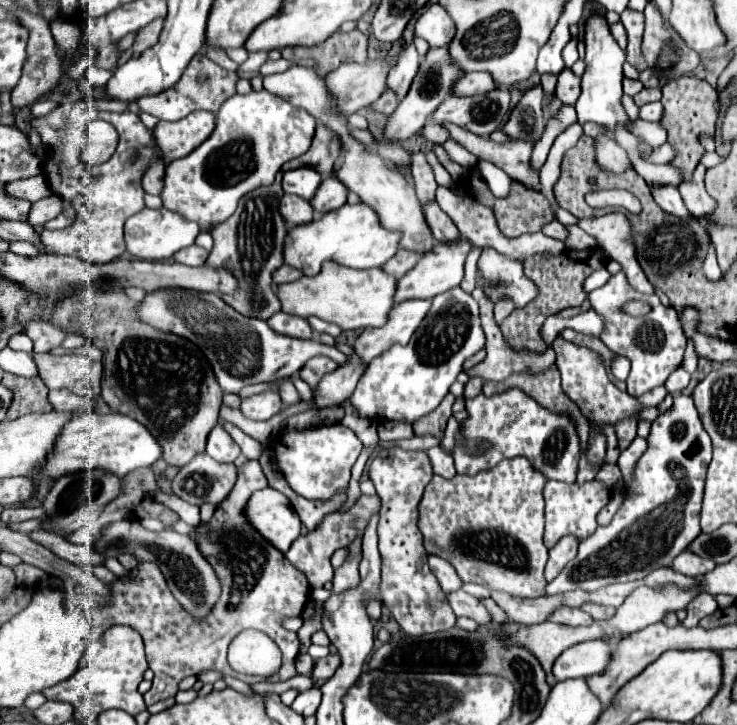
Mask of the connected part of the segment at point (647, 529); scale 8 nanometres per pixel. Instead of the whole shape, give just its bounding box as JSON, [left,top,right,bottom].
[546,394,712,594]

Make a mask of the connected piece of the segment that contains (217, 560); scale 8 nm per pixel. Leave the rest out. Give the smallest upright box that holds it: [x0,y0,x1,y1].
[92,460,310,706]

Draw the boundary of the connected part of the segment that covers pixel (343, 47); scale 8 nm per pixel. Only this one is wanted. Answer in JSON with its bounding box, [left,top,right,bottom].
[282,30,368,76]

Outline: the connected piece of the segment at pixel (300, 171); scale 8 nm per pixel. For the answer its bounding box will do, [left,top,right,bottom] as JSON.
[282,166,322,200]

